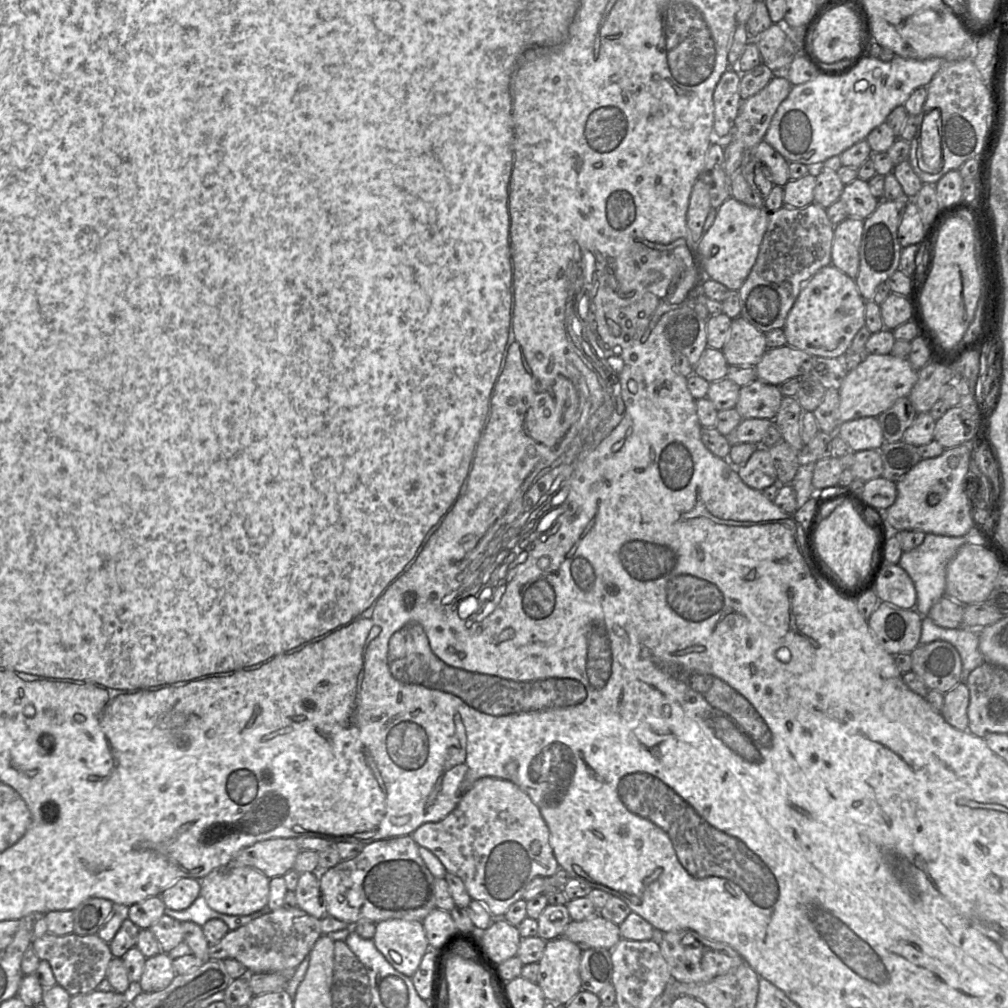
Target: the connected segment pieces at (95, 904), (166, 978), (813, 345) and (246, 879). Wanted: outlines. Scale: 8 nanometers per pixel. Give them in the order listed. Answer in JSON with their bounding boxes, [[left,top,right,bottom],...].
[[73,898,116,936],[135,953,176,992],[783,264,866,358],[200,866,270,916]]

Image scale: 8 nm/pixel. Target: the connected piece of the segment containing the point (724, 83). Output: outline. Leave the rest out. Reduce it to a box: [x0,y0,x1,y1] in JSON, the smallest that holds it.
[713,68,743,141]

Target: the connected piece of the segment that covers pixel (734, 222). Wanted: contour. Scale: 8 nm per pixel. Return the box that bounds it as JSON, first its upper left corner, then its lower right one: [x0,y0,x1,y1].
[698,197,769,291]

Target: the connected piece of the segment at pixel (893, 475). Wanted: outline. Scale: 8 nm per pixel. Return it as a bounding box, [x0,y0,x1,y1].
[880,441,922,482]

